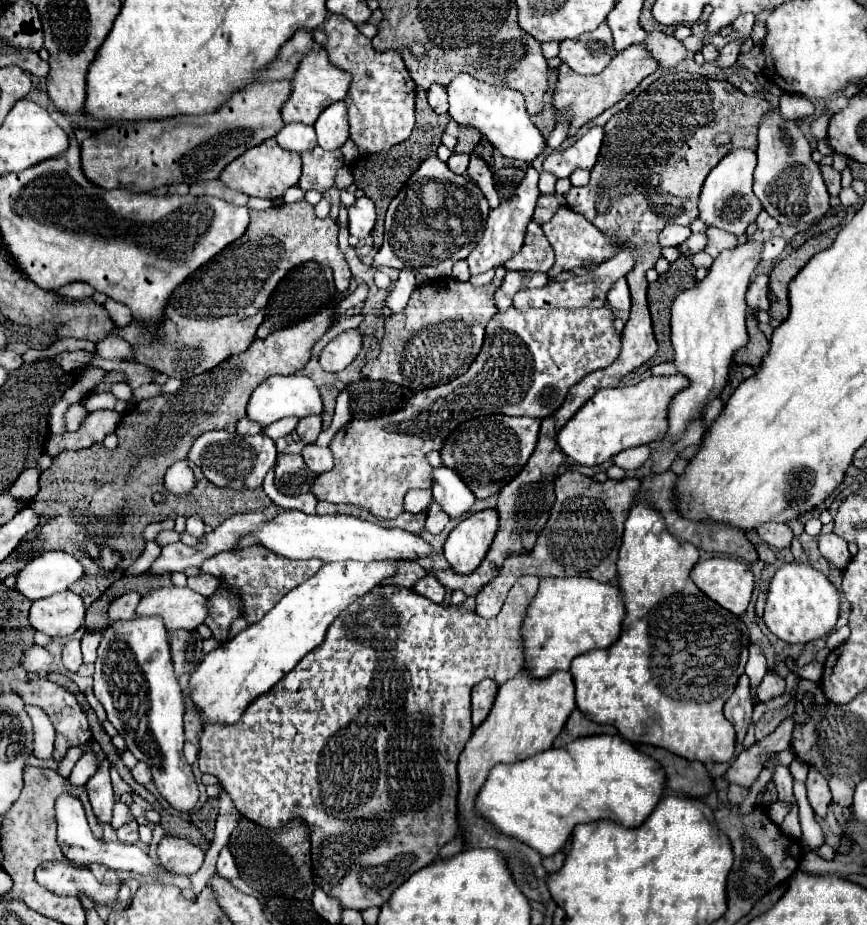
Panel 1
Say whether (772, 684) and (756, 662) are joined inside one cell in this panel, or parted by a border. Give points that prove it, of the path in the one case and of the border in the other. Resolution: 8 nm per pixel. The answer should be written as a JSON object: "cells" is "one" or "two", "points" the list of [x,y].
{"cells":"two","points":[[761,702],[758,699],[757,692],[759,692],[759,686],[762,682],[762,679],[766,676],[766,673],[768,672]]}

